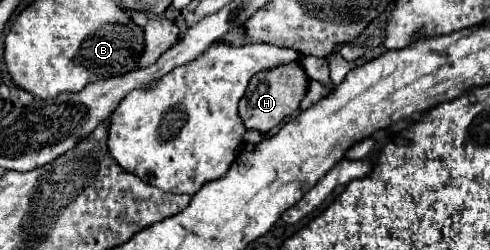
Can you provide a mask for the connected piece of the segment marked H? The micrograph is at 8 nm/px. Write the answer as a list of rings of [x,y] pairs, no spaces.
[[[298,62],[278,66],[272,70],[262,70],[248,84],[244,98],[240,98],[238,114],[248,130],[258,130],[262,134],[268,134],[272,128],[276,128],[282,120],[286,120],[288,116],[292,116],[298,110],[298,104],[304,98],[306,88],[308,88],[308,76],[304,74],[304,70]]]

